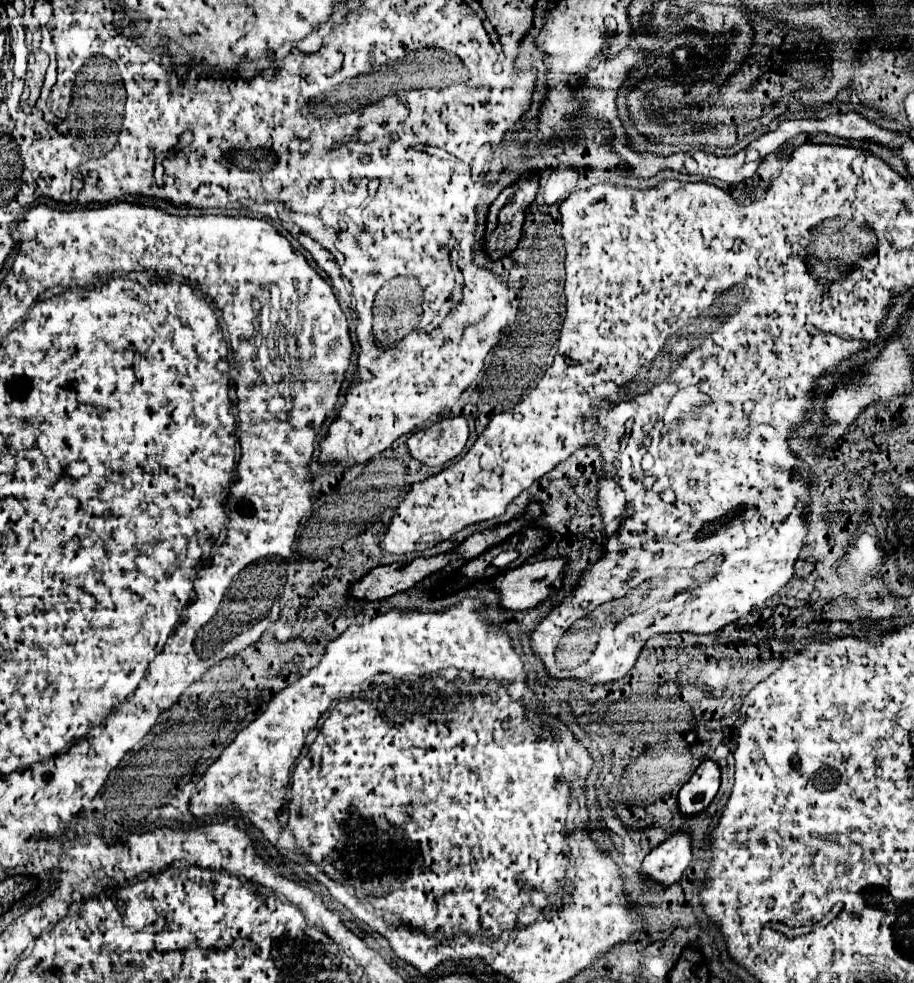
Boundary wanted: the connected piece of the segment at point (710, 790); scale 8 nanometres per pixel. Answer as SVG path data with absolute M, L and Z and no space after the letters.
M703 760L689 782L679 790L679 810L683 814L703 812L715 798L721 782L721 766L713 760Z

